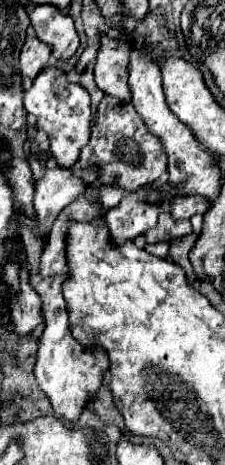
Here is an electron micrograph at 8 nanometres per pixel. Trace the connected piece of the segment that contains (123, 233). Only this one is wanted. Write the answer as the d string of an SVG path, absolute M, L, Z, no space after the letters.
M145 187L135 193L129 193L121 199L117 207L107 211L105 221L109 223L113 243L135 239L137 235L143 235L147 229L153 229L157 225L157 217L163 205L147 203L147 193L149 191Z

